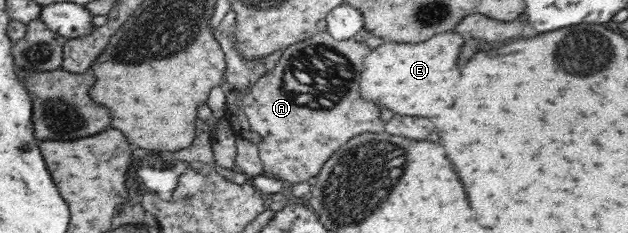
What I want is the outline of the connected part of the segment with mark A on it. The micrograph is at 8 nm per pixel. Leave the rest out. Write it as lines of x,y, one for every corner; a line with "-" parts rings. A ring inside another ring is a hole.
326,28
306,40
287,46
276,68
257,76
254,86
240,100
240,109
246,114
251,129
261,136
262,141
256,146
267,175
289,186
307,181
316,176
330,156
351,138
362,133
385,132
385,122
379,117
378,104
360,95
361,72
370,51
365,42
357,42
353,38
336,40

